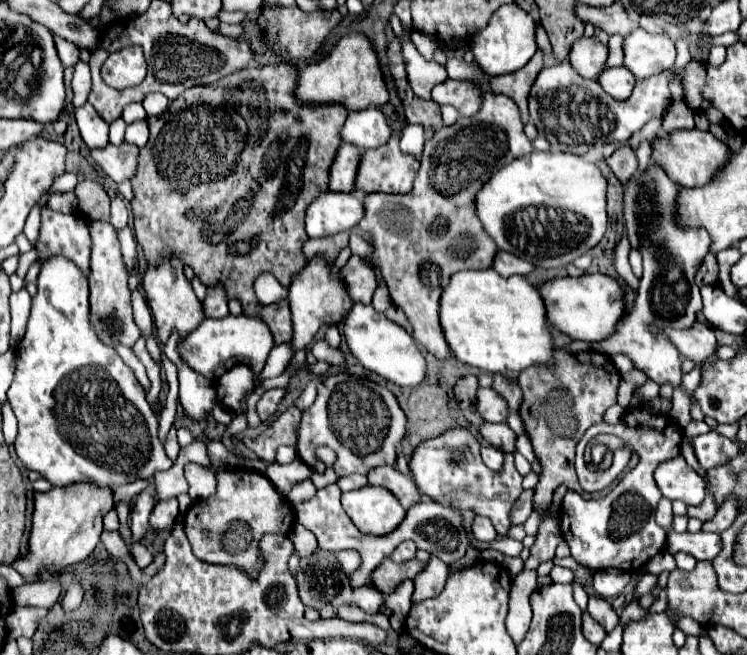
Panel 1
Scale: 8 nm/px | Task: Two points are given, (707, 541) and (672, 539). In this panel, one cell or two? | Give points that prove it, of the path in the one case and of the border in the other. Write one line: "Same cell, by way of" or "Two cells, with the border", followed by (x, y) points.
Same cell, by way of (697, 546)

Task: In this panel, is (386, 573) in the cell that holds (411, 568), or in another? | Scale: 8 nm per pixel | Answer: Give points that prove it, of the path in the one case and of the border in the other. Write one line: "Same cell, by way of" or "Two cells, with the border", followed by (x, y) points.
Same cell, by way of (398, 572)

